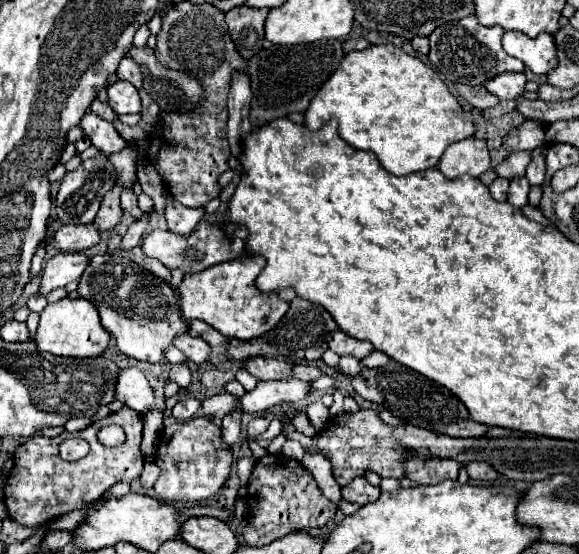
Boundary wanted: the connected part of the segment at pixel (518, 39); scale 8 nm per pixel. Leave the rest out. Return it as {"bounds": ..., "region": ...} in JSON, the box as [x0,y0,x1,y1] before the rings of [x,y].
{"bounds":[504,32,558,76],"region":[[[504,32],[504,50],[522,60],[538,76],[546,76],[558,66],[558,48],[552,34],[540,34],[538,38],[528,38],[520,32]]]}

